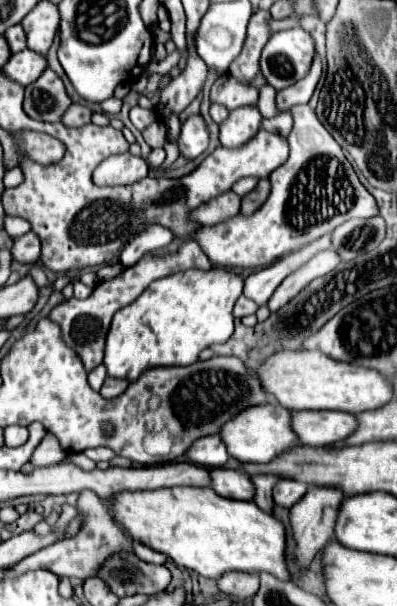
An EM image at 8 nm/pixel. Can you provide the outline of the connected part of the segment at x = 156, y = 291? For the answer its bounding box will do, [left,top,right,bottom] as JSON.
[105,270,243,382]

